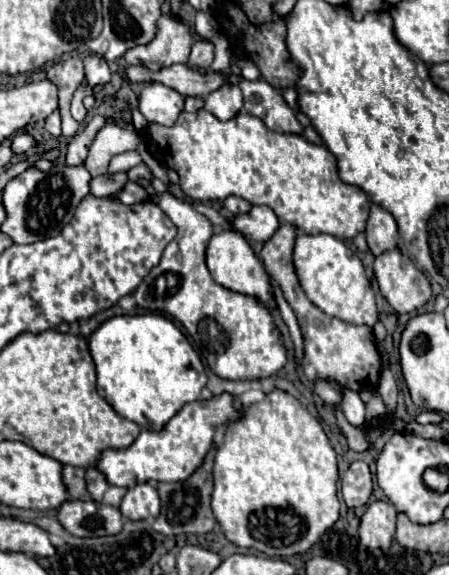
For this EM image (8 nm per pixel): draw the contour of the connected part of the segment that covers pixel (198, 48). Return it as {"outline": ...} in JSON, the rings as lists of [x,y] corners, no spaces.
{"outline":[[[197,36],[193,40],[193,48],[191,48],[191,56],[189,56],[189,66],[191,68],[203,68],[207,70],[213,62],[215,56],[215,48],[209,40],[203,40],[201,36]]]}

